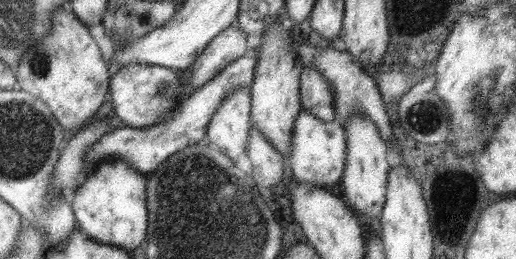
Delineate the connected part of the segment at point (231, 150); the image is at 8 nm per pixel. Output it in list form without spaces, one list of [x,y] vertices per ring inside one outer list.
[[[240,86],[235,90],[229,91],[229,94],[221,101],[218,111],[214,113],[210,123],[208,123],[208,139],[211,143],[218,145],[228,153],[230,159],[236,161],[241,155],[246,155],[246,145],[248,145],[248,134],[252,131],[253,123],[251,121],[251,88]]]

